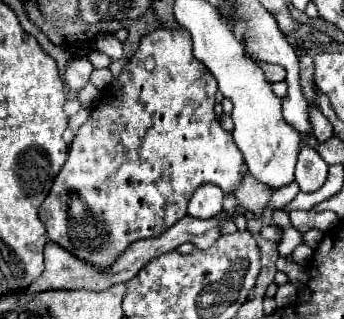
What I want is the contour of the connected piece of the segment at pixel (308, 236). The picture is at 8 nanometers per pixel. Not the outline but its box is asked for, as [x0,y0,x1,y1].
[301,228,321,248]

